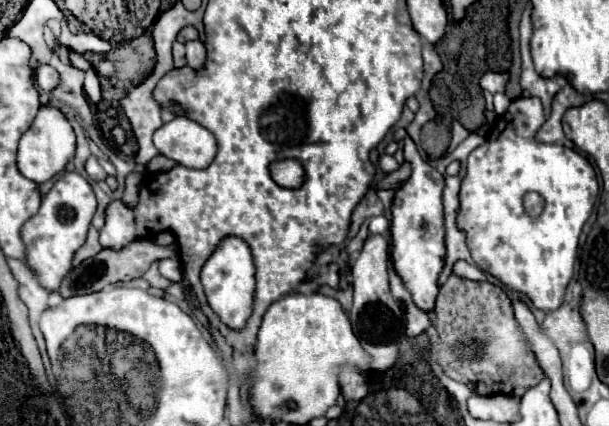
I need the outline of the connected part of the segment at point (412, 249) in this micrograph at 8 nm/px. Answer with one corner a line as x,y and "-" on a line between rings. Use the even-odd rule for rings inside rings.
407,136
405,138
405,160
411,162
411,178
397,188
395,198
393,198
393,208
391,208
391,264
395,272
401,276
405,288
411,292
413,302
419,310
431,312
435,308
435,296
439,292
437,286
437,276
443,268
445,262
445,228
443,228
443,188
445,188
445,178
439,174
433,166
429,166
417,152
415,142
-
423,222
429,222
435,226
435,236
425,238
423,236

